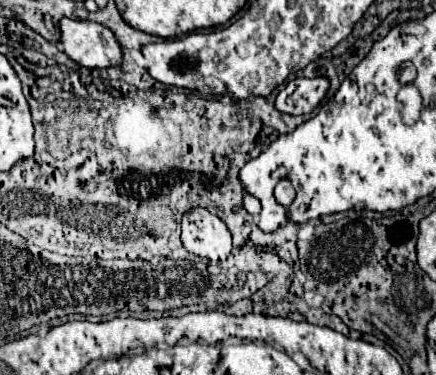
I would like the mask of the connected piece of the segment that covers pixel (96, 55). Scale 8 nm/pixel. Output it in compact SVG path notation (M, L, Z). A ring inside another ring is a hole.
M69 19L59 21L59 41L69 59L81 67L89 69L107 69L121 63L121 49L113 33L87 19Z

